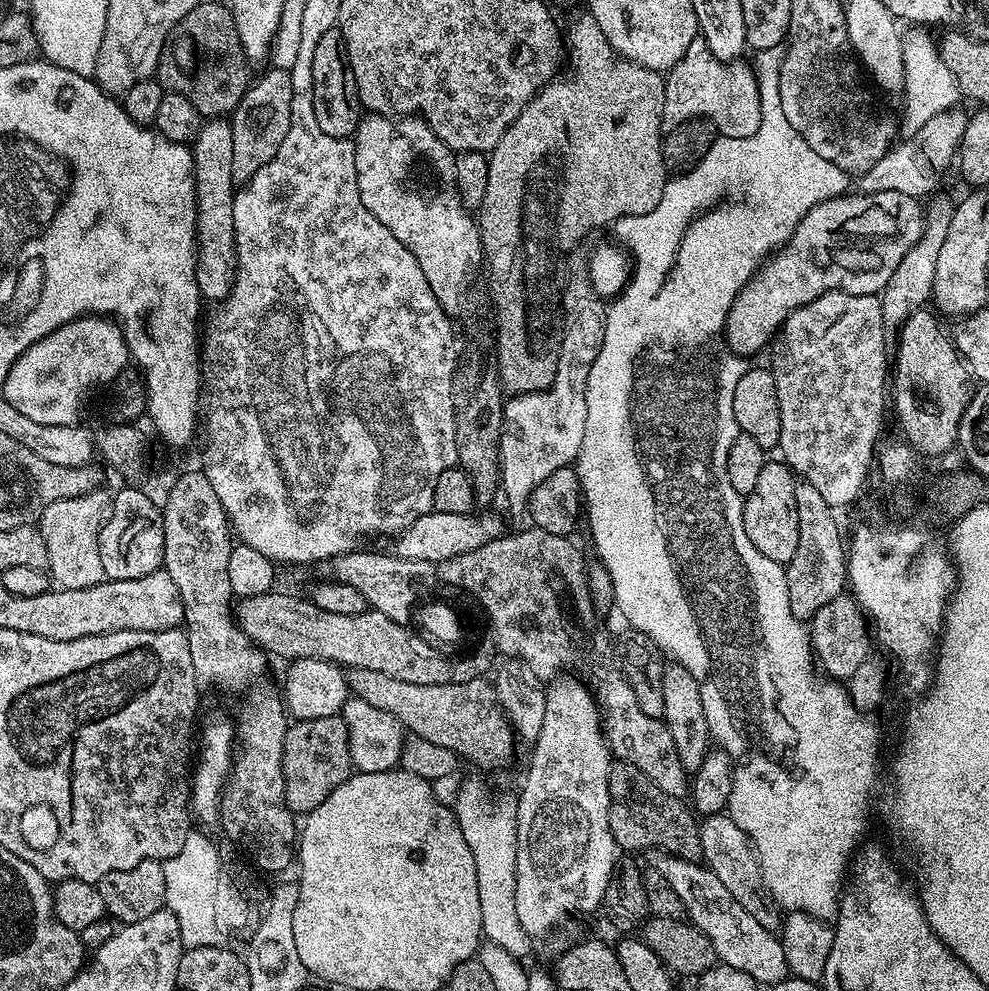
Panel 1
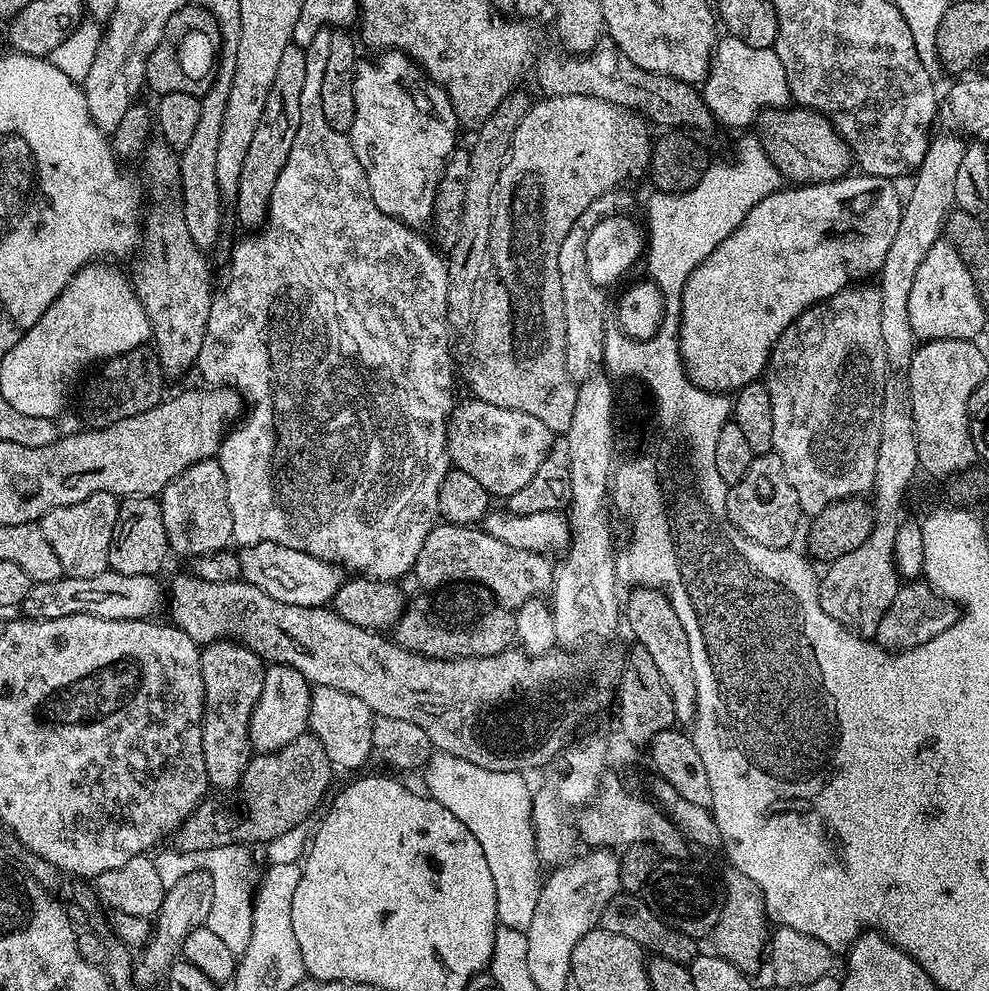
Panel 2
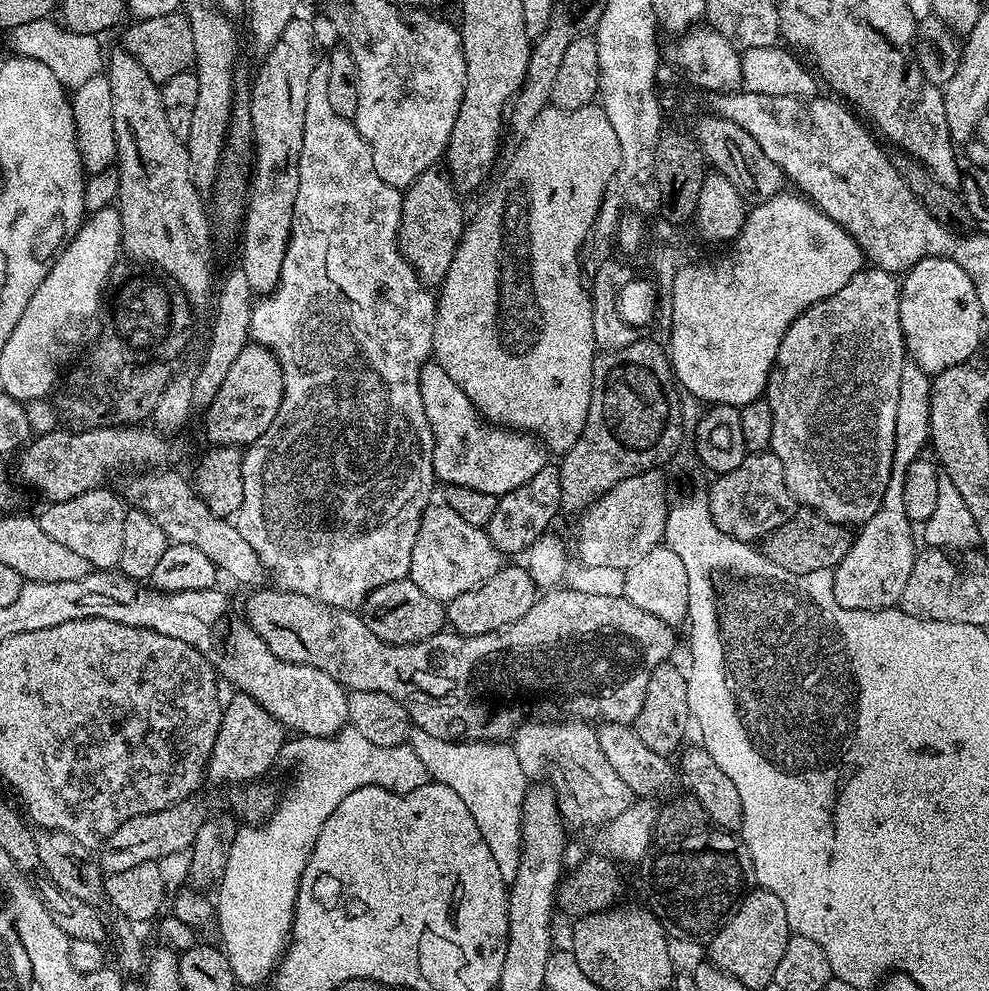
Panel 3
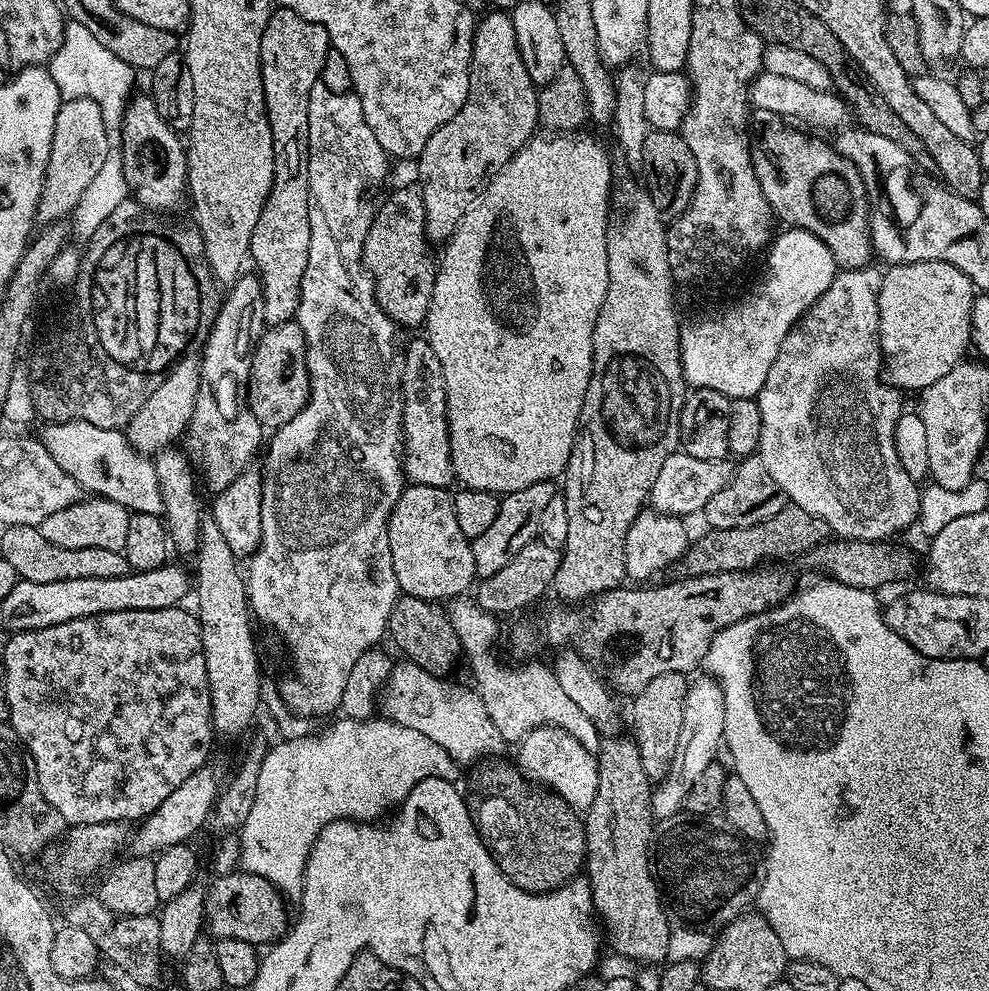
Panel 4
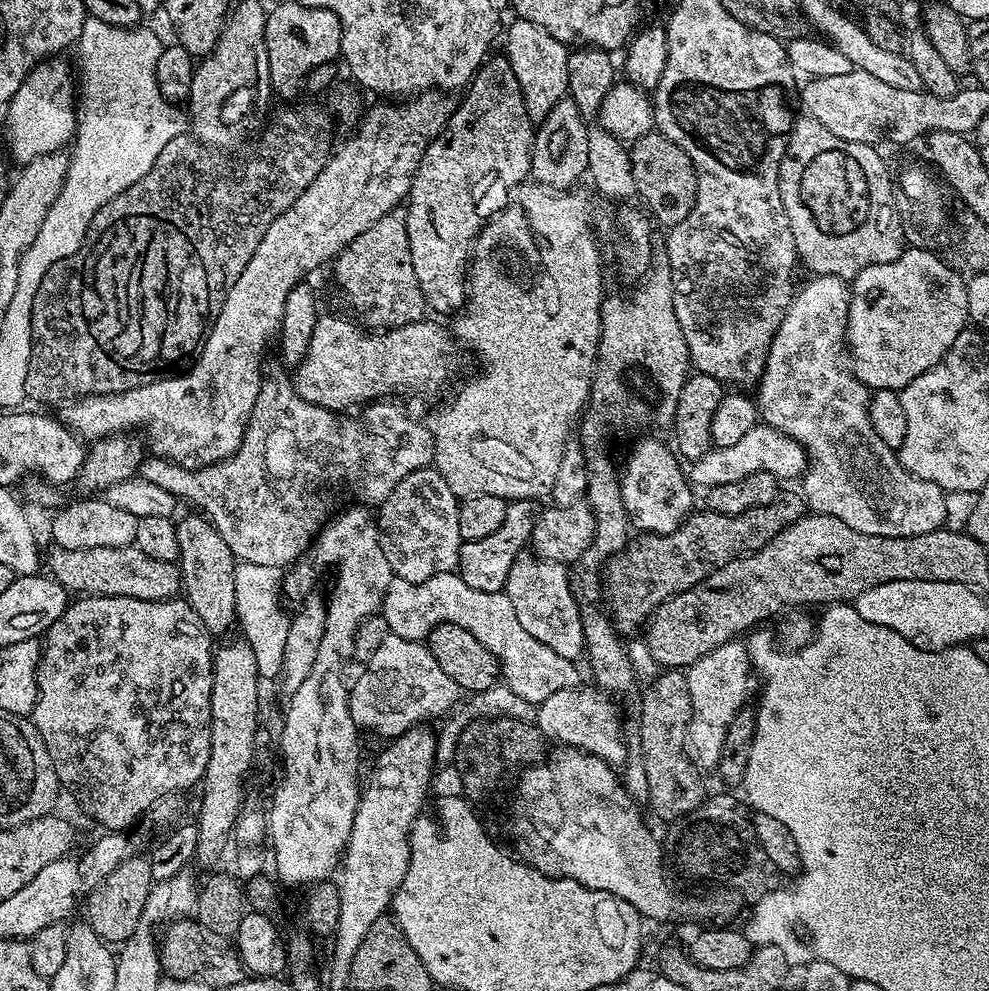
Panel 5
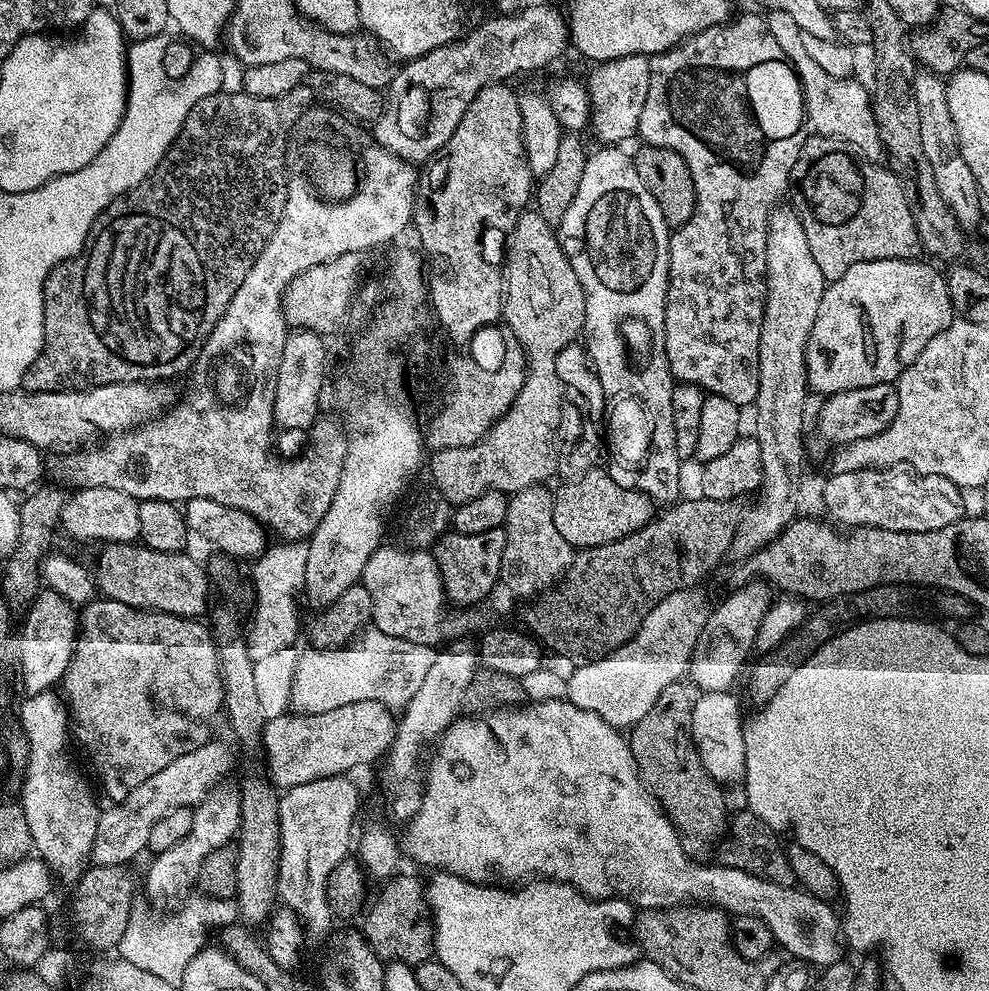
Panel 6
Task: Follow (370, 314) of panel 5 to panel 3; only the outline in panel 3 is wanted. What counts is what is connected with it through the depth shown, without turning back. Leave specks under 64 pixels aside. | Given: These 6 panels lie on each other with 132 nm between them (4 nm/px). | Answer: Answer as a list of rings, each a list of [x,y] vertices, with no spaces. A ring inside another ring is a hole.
[[[433,166],[418,174],[416,181],[403,189],[403,193],[400,253],[412,264],[422,283],[439,286],[450,270],[450,262],[454,262],[454,250],[458,250],[458,242],[466,227],[458,189],[443,167]]]

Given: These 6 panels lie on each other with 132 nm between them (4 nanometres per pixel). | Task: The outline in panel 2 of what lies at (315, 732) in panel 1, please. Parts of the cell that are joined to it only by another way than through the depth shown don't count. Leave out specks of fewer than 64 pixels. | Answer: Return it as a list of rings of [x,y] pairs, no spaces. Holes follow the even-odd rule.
[[[311,734],[286,742],[286,746],[276,752],[253,755],[248,761],[248,771],[242,777],[244,808],[227,808],[222,801],[211,798],[201,800],[176,829],[175,847],[182,852],[205,853],[207,848],[251,846],[276,840],[291,828],[298,827],[320,803],[325,803],[328,787],[332,784],[332,772],[334,765],[322,742]]]

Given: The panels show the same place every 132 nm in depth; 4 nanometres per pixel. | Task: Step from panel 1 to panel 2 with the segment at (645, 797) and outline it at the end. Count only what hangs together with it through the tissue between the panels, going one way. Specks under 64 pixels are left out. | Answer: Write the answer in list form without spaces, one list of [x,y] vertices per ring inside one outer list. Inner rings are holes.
[[[728,866],[724,872],[724,904],[719,905],[716,927],[710,933],[710,941],[715,955],[726,958],[738,970],[749,974],[765,959],[766,949],[770,943],[770,917],[764,905],[764,895],[758,882],[750,882],[746,874],[737,868]]]

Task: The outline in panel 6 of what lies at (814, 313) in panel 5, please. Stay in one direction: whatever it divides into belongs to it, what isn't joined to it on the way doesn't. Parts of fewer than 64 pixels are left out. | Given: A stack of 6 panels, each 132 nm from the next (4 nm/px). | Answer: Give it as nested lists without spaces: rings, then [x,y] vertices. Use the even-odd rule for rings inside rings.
[[[900,468],[837,472],[828,478],[824,484],[824,508],[840,526],[863,526],[895,532],[929,532],[950,526],[964,516],[961,489],[946,478],[921,476]]]

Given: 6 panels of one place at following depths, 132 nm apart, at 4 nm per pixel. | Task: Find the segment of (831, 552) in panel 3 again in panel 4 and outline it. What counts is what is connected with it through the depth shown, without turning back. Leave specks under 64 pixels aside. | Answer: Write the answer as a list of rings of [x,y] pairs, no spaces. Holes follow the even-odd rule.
[[[788,502],[764,522],[754,522],[754,526],[738,526],[738,530],[708,528],[705,533],[697,540],[695,537],[684,553],[682,567],[688,576],[709,576],[711,572],[742,572],[772,562],[768,560],[800,556],[808,551],[811,553],[829,539],[830,529],[817,516]]]

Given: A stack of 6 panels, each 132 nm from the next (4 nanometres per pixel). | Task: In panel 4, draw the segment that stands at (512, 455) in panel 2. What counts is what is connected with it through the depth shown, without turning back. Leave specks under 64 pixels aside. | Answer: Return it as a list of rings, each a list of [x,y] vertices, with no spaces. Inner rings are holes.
[[[427,338],[412,340],[404,352],[404,475],[413,484],[426,484],[435,488],[448,488],[454,480],[450,438],[448,437],[448,407],[446,406],[446,377],[442,375],[442,362],[434,354]]]

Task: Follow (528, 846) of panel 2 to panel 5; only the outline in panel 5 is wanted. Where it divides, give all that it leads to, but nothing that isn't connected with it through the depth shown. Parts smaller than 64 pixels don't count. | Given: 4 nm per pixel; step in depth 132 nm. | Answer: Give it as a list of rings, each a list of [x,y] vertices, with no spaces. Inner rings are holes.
[[[389,634],[368,662],[363,665],[362,670],[364,673],[353,684],[351,681],[348,710],[354,718],[357,729],[365,733],[373,732],[376,736],[388,736],[387,738],[401,736],[407,728],[427,721],[424,720],[427,716],[438,716],[446,711],[458,695],[456,683],[446,678],[442,666],[434,662],[434,656],[430,654],[427,643],[419,640],[407,640]]]

